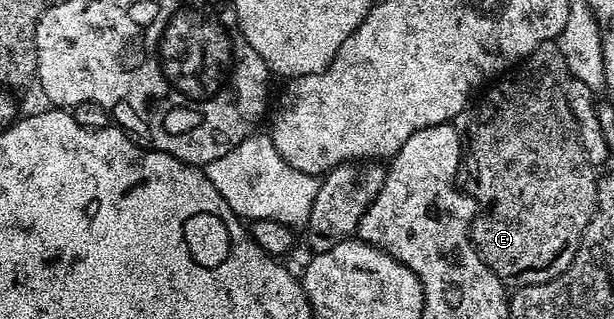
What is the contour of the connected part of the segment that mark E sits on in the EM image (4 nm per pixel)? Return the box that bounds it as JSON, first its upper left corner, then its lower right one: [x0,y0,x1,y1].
[456,39,598,289]

